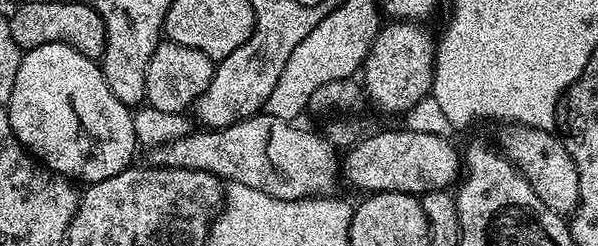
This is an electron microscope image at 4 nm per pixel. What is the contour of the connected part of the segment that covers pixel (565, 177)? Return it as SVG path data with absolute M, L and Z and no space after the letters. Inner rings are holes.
M520 125L502 127L505 128L501 131L500 150L529 182L531 189L535 189L539 201L543 201L543 205L552 211L572 212L579 199L579 177L564 142L553 131Z

